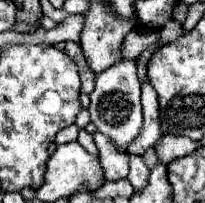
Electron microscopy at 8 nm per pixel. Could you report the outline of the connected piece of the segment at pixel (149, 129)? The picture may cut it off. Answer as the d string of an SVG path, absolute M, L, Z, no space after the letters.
M148 79L142 83L142 111L144 111L144 123L138 137L128 147L130 155L144 155L144 151L152 147L162 135L160 121L158 121L156 91L152 91L152 85L148 83Z

